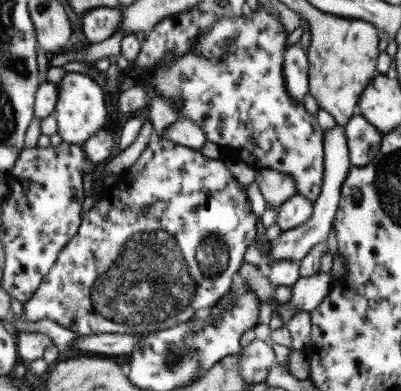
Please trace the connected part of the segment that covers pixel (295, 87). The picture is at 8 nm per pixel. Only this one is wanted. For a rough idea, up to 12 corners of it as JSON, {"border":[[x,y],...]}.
{"border":[[300,43],[286,50],[285,83],[302,103],[308,92],[306,49]]}

